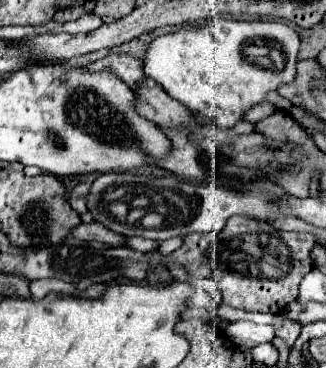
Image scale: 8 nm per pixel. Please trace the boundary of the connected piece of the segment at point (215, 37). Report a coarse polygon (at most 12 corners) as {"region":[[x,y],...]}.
{"region":[[286,23],[154,37],[146,77],[232,129],[296,73]]}

